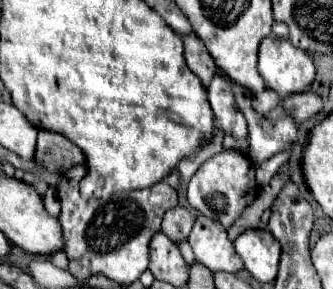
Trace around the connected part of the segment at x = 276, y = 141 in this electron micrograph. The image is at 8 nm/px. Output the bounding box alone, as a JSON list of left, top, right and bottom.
[221,72,297,164]

